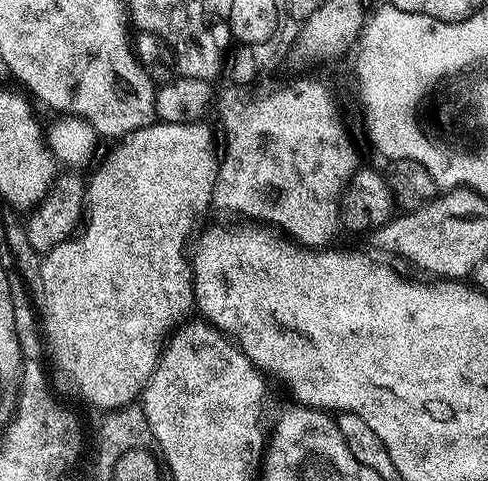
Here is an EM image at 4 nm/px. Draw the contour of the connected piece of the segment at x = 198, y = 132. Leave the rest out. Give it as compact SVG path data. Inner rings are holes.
M156 122L145 126L136 132L130 132L122 137L119 144L99 164L99 169L92 174L91 180L86 181L87 198L85 201L85 223L81 230L76 231L70 240L61 242L61 246L53 246L42 257L44 288L47 290L47 312L41 316L41 332L49 345L49 352L55 355L55 360L75 379L77 387L83 391L83 396L91 404L96 404L102 410L114 410L124 407L142 393L143 387L159 365L159 356L163 353L165 341L169 333L178 328L192 315L196 307L195 302L195 274L193 260L188 254L187 243L196 235L195 223L199 216L207 212L207 207L212 207L215 199L215 183L219 177L220 153L217 151L217 140L211 137L211 132L206 128L206 123L193 124L164 124Z

